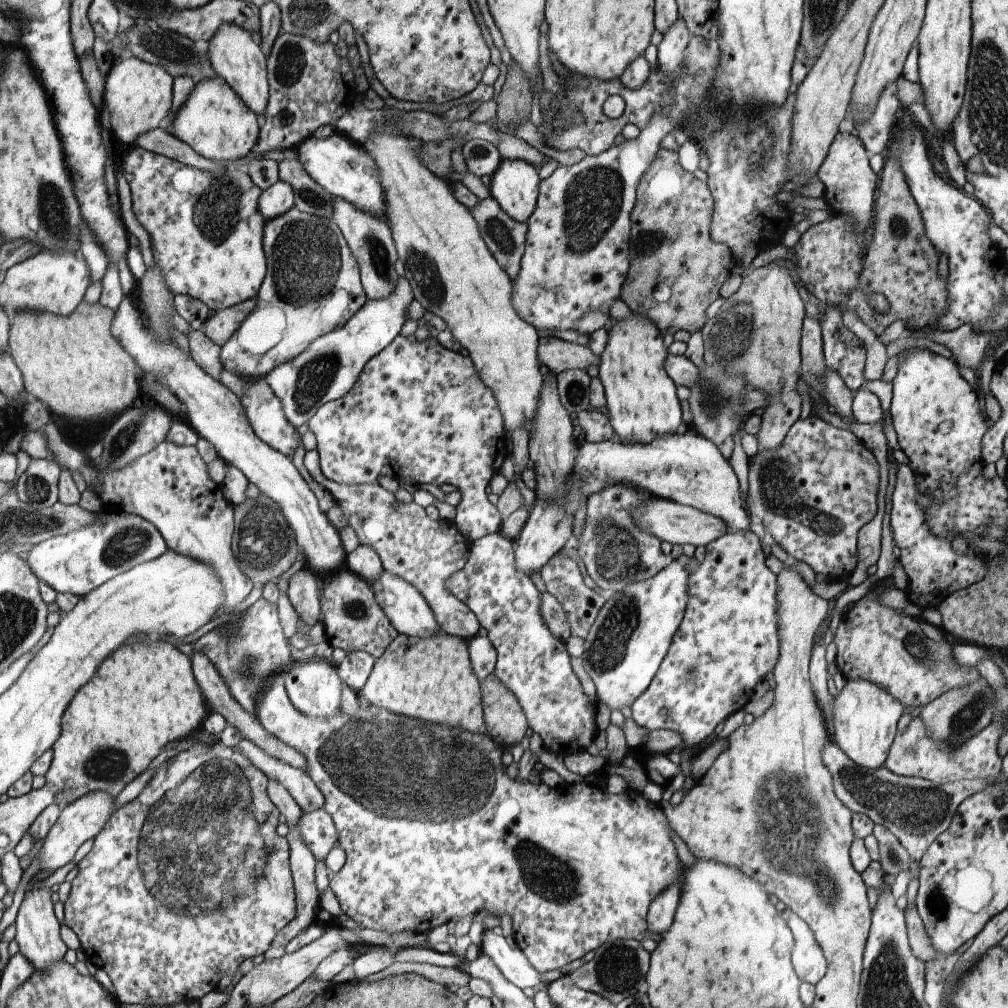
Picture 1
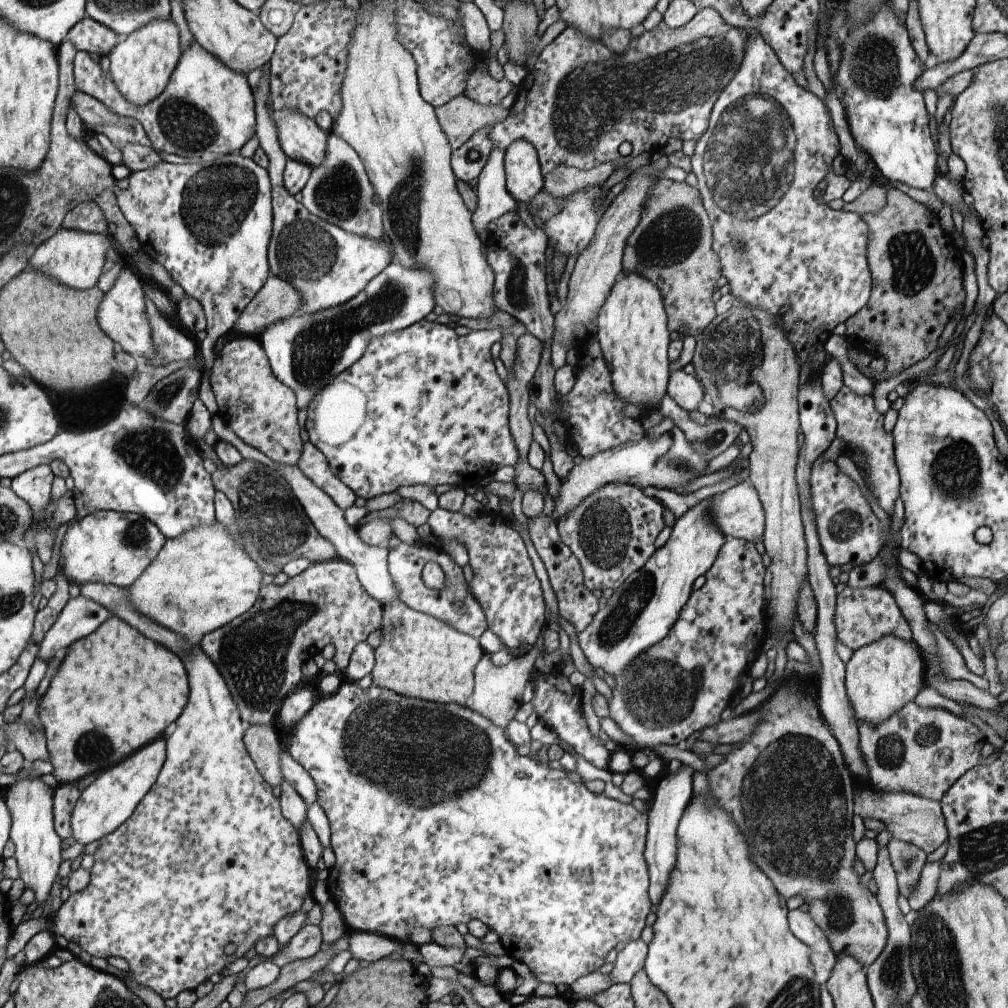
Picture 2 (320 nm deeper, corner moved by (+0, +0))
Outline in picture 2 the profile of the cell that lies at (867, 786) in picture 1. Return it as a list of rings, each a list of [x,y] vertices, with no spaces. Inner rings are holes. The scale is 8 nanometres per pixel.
[[[867,786],[856,787],[854,794],[854,806],[856,813],[864,820],[868,817],[882,821],[886,830],[890,831],[894,839],[905,840],[921,848],[927,855],[938,850],[941,844],[948,838],[945,825],[945,816],[941,809],[941,803],[925,799],[908,793],[887,793],[878,788]]]

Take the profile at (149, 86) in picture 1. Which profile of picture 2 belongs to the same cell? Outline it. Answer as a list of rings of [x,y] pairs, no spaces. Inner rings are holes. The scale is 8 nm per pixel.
[[[173,17],[154,19],[137,31],[118,38],[117,46],[109,54],[109,73],[126,100],[142,106],[162,94],[180,62],[181,55],[181,30]]]

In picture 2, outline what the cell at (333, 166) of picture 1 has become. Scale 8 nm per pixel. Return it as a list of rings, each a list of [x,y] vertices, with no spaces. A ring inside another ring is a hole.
[[[296,109],[278,112],[277,137],[285,155],[312,168],[322,164],[328,148],[329,133],[320,129],[314,118]]]

